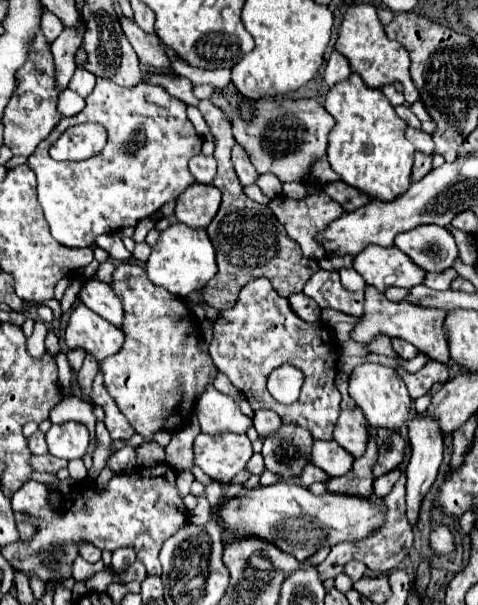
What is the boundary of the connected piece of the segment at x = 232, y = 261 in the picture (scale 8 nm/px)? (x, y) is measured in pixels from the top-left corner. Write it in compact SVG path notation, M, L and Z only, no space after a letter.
M204 109L204 119L210 125L210 131L216 135L216 151L214 157L218 161L218 173L214 177L214 187L222 191L222 203L212 219L212 223L206 227L208 237L216 249L216 261L218 261L218 273L214 279L202 289L202 299L206 305L214 307L216 311L232 309L238 301L240 289L250 281L258 277L266 277L272 281L272 287L278 295L290 297L292 293L300 293L306 279L310 279L320 267L314 259L306 259L298 245L288 237L286 229L282 229L280 221L276 221L274 213L270 213L268 205L260 205L252 199L248 199L242 193L242 185L232 171L230 165L230 149L236 143L232 137L230 123L222 115L222 111L216 109Z

